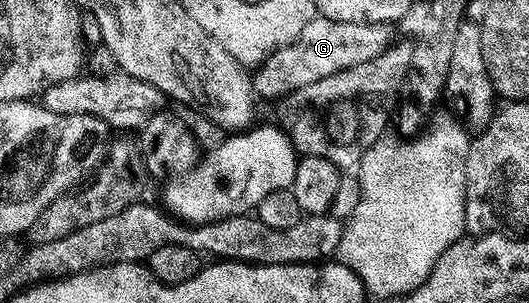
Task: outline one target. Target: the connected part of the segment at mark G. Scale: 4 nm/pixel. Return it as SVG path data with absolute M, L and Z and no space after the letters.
M315 16L288 46L278 48L270 53L268 59L262 60L254 69L251 76L253 90L260 99L275 98L275 100L279 100L284 98L286 94L295 91L295 89L299 89L308 83L317 82L320 78L325 78L329 74L369 62L390 47L393 40L390 31L392 29L386 24L334 22L322 16Z

